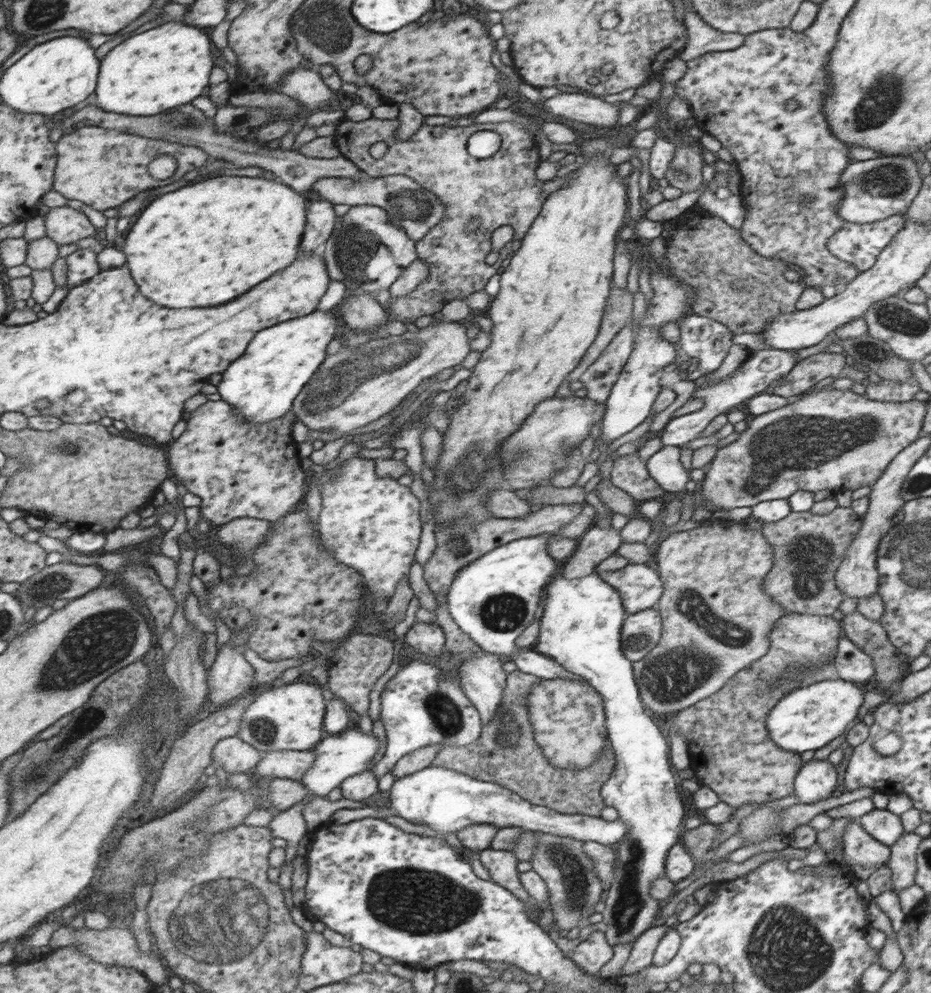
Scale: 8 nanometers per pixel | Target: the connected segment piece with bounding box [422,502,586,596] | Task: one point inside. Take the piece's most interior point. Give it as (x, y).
(457, 545)

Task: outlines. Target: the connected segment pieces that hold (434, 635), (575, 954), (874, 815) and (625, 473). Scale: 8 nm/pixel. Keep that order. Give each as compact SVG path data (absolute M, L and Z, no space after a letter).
M414 622L404 634L404 642L423 656L439 656L443 653L443 632L437 623Z
M592 931L585 940L572 949L569 958L584 973L595 975L612 956L611 947L605 942L604 933Z
M873 809L857 818L857 821L865 831L885 846L891 846L893 840L899 838L899 834L903 834L899 818L886 809Z
M637 450L616 457L612 462L612 468L613 481L636 503L665 497L665 491L648 475L646 461L639 459Z

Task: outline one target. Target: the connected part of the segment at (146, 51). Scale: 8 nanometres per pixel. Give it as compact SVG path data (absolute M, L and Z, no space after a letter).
M182 21L162 24L129 38L103 58L97 106L119 114L155 116L163 110L193 102L210 86L209 76L215 62L209 34L201 27L189 28Z

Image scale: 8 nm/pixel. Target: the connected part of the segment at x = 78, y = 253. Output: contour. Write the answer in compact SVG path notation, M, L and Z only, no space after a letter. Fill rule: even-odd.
M89 248L77 249L66 257L68 266L69 290L85 284L90 278L97 276L102 271L99 266L98 254Z

